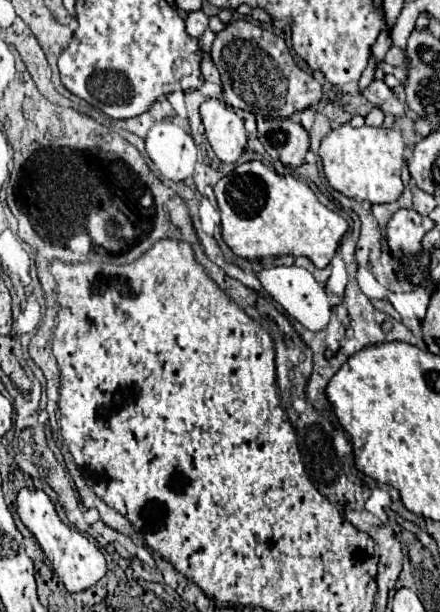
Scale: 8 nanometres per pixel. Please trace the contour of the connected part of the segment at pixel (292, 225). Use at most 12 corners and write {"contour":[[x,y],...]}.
{"contour":[[248,161],[214,185],[244,259],[324,269],[348,223],[306,181]]}

